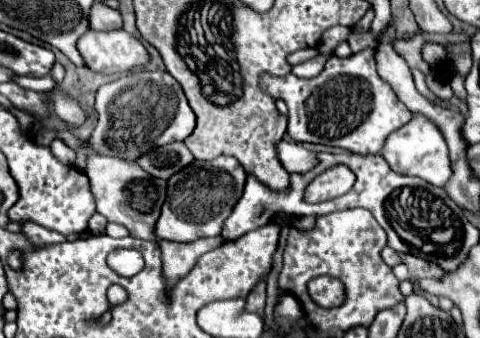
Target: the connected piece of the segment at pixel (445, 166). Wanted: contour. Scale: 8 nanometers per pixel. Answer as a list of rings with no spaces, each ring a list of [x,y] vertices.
[[[413,115],[411,123],[407,123],[405,127],[401,127],[399,131],[395,131],[387,137],[387,143],[383,147],[383,157],[395,173],[421,177],[435,187],[445,187],[445,183],[453,175],[447,143],[445,143],[443,135],[437,131],[437,127],[423,115]]]

